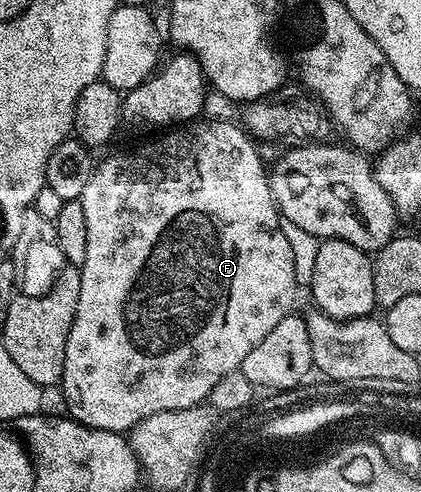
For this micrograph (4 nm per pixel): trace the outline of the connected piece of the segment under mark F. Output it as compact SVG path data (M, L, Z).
M208 119L194 120L154 137L157 137L154 141L145 141L126 153L113 153L106 161L98 160L79 199L87 225L87 251L80 267L79 307L67 335L59 390L65 396L68 416L72 420L118 435L134 429L141 420L161 411L202 404L211 395L215 383L219 383L223 375L241 369L243 359L247 359L247 355L251 355L251 351L255 351L259 343L267 339L268 333L278 326L281 319L294 312L293 300L299 292L295 279L295 259L291 259L291 247L281 226L283 218L269 186L267 165L260 159L254 138L240 124Z

